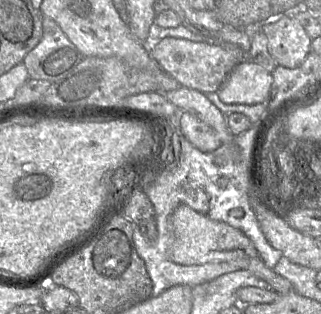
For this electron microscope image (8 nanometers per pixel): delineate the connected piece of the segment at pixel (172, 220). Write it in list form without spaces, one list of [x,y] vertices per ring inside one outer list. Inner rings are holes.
[[[179,204],[169,216],[169,241],[166,258],[180,265],[202,265],[210,262],[235,262],[240,270],[249,270],[266,281],[279,295],[296,292],[292,283],[268,268],[252,241],[239,229],[227,223],[214,221],[207,214],[200,214],[186,204]]]

